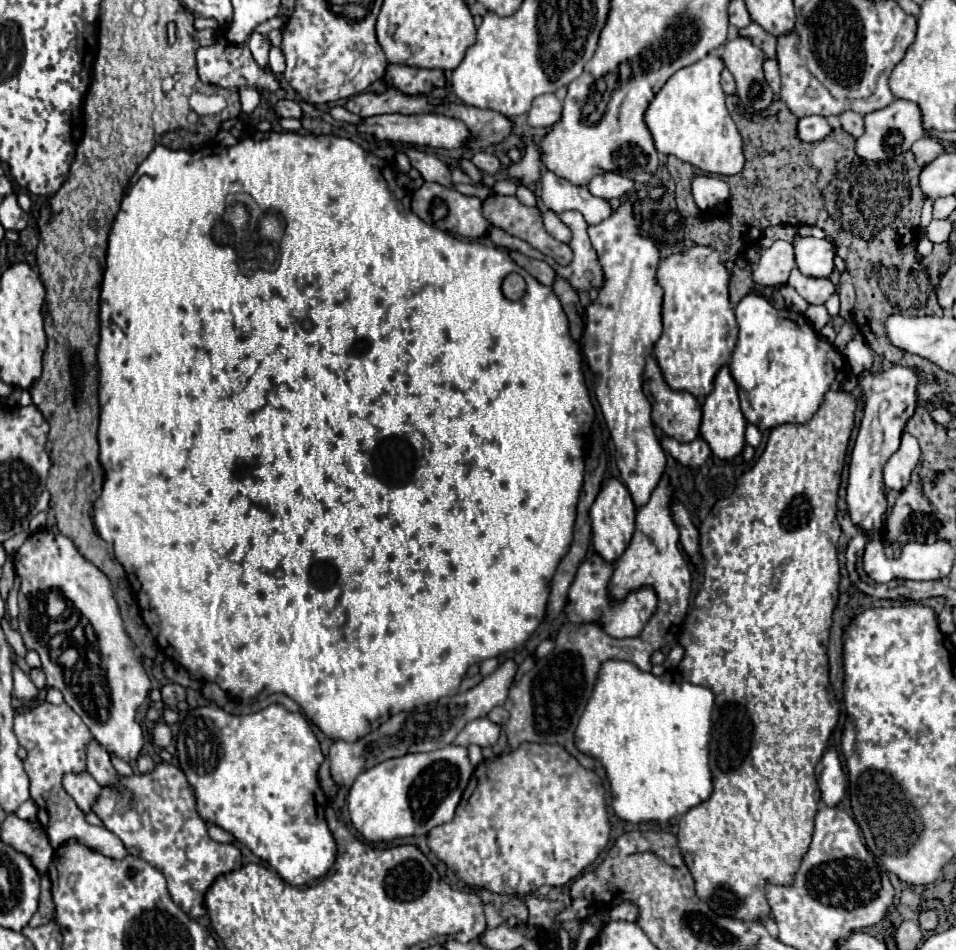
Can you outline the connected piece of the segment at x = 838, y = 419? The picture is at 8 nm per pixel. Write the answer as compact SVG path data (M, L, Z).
M829 392L821 408L813 414L807 424L783 424L771 430L767 440L767 464L765 464L765 450L757 464L747 470L739 480L735 492L719 500L709 516L699 526L699 546L703 556L703 584L693 600L693 608L689 610L679 642L685 648L685 656L679 664L681 674L685 680L693 684L701 684L711 688L715 694L715 708L713 708L713 728L711 728L711 772L713 772L713 794L707 802L691 808L679 820L679 850L683 860L697 882L697 896L703 898L713 912L719 916L733 916L735 920L765 922L771 918L771 910L765 898L765 884L793 884L793 876L801 866L805 852L809 850L811 836L813 836L813 818L819 808L819 786L815 780L815 766L821 760L829 736L839 720L839 704L835 694L829 686L829 668L827 668L827 642L829 642L829 628L831 628L831 614L839 600L839 562L837 562L837 540L841 536L839 522L835 518L837 512L837 492L841 484L841 472L845 466L845 452L847 442L853 428L855 418L855 398L849 392Z

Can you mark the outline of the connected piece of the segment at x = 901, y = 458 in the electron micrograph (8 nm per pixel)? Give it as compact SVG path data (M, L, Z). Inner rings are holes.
M905 432L899 450L885 464L885 486L897 492L905 490L911 472L919 464L919 456L921 456L919 442Z

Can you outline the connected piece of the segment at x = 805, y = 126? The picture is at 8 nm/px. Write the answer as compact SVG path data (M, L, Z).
M805 116L799 120L797 136L803 142L819 142L831 132L829 122L823 116Z

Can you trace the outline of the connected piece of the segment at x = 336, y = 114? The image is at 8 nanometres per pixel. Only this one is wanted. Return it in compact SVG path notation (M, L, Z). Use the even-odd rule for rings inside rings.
M334 106L333 108L330 108L329 113L334 119L343 123L357 124L361 121L359 116L349 112L342 106Z

